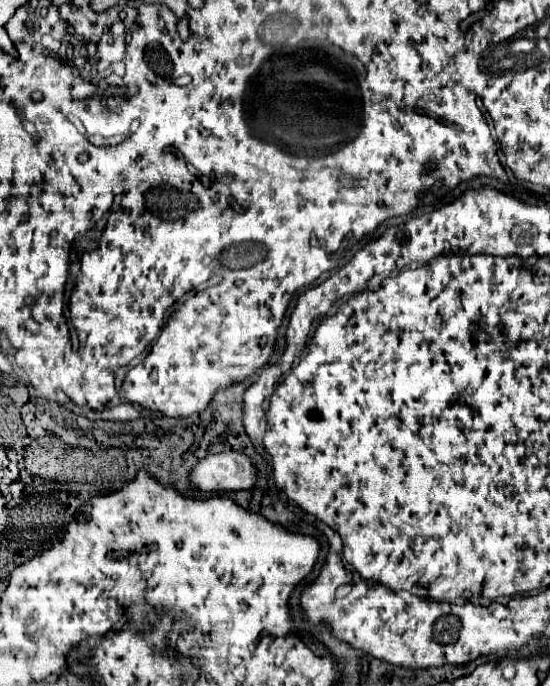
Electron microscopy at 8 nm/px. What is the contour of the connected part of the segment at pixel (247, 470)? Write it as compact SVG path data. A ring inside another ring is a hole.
M221 452L209 454L203 458L191 478L199 490L205 492L235 492L235 490L249 490L255 486L259 470L255 462L243 452Z

